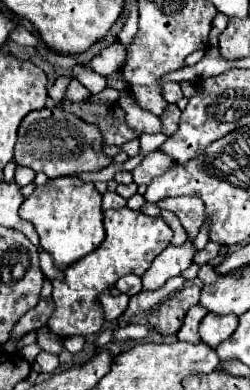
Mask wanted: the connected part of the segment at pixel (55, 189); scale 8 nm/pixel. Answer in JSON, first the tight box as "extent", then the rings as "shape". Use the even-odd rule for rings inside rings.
{"extent":[19,176,105,270],"shape":[[[75,176],[53,178],[47,180],[47,184],[37,186],[35,192],[21,204],[19,216],[35,226],[41,238],[41,248],[53,256],[59,270],[65,270],[81,256],[93,252],[105,238],[101,194],[91,182],[83,182]]]}

